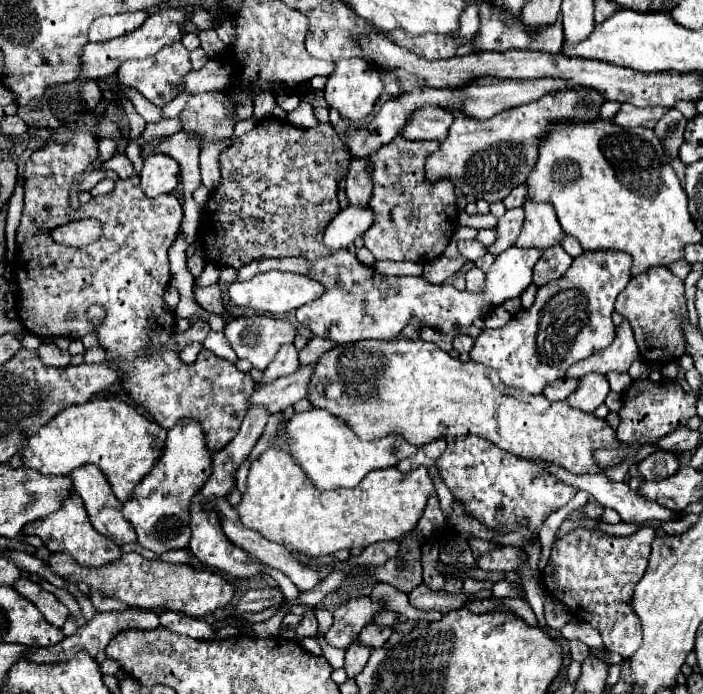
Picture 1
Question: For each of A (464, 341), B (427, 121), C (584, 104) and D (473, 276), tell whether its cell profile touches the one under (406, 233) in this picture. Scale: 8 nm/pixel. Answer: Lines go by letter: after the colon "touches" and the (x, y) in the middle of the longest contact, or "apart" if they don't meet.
A: apart
B: touches (418, 140)
C: touches (441, 178)
D: apart

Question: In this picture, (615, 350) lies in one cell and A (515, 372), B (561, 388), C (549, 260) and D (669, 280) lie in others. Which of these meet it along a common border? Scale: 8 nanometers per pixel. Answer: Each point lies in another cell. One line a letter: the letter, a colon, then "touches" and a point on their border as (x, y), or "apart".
A: touches (594, 353)
B: touches (572, 377)
C: apart
D: touches (634, 337)

